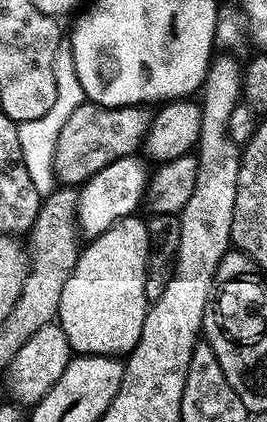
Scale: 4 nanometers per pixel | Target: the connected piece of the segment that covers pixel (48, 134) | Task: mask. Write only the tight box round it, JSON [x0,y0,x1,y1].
[17,39,87,195]

